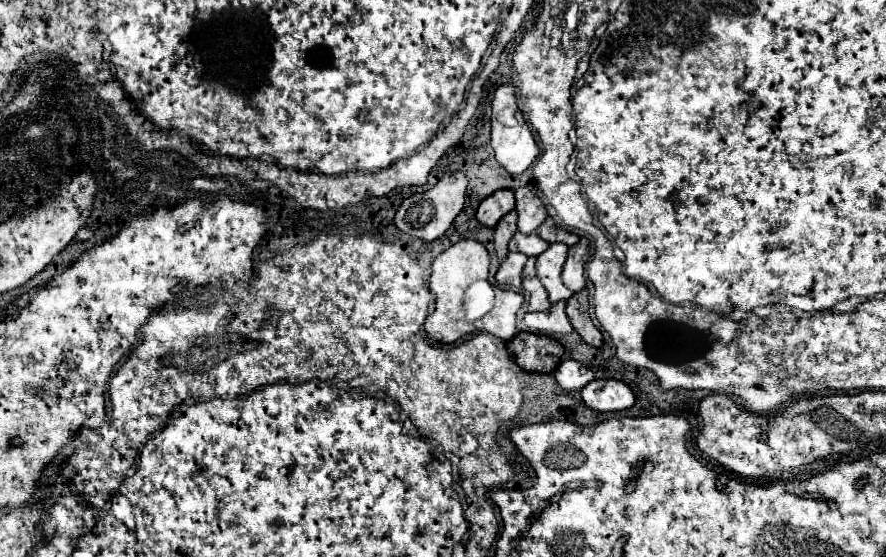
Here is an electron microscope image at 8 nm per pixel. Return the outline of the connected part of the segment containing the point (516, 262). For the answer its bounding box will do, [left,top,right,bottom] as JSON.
[496,253,528,289]

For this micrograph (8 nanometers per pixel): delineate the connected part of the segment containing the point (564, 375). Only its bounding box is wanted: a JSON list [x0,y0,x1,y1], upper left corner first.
[554,359,594,391]

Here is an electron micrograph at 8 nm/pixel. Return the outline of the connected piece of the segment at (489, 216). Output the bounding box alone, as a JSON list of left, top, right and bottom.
[476,191,514,227]

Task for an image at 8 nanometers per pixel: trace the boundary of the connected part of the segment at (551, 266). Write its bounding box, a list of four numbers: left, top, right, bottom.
[536,243,572,305]

